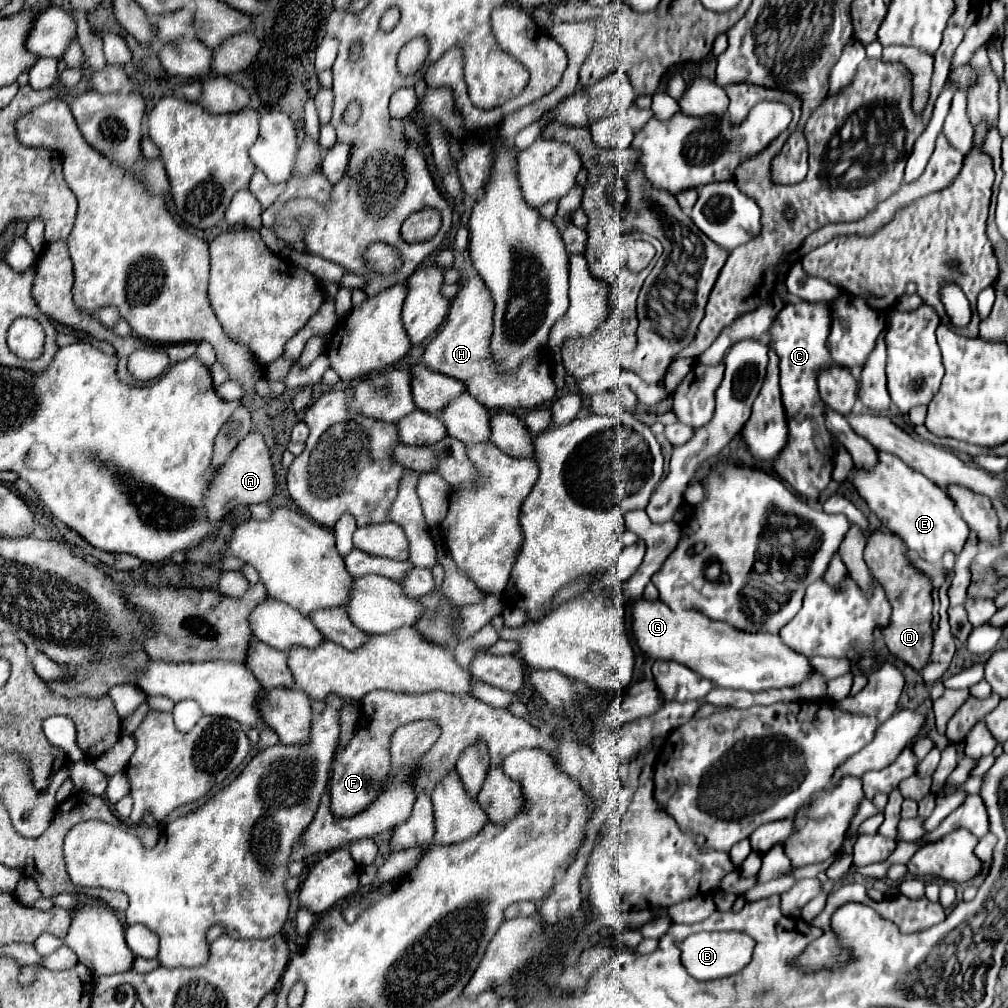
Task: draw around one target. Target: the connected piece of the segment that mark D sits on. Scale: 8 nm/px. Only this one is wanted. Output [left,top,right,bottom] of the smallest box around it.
[865,531,933,671]

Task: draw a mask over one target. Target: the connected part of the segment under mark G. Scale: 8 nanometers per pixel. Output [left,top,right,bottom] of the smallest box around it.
[633,599,817,691]

